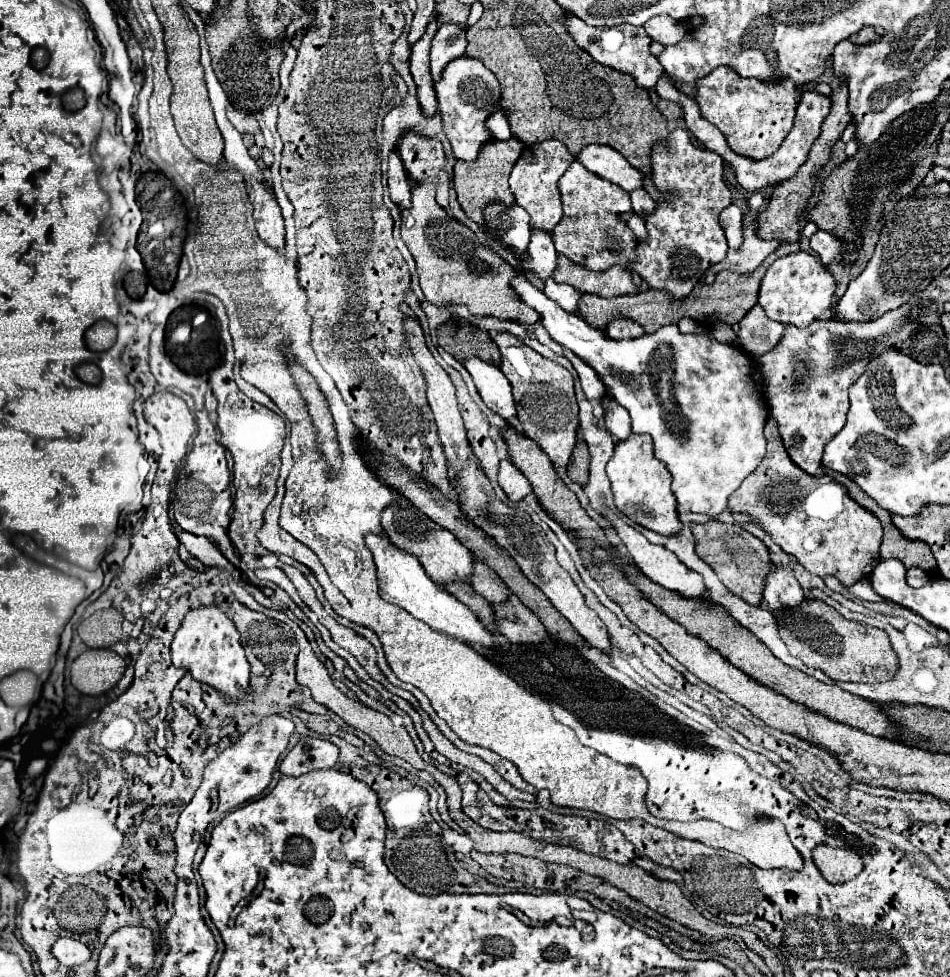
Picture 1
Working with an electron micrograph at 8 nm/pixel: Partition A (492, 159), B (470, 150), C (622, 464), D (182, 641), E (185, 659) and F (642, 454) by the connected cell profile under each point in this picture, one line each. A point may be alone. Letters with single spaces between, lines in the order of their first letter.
A
B
C F
D E

